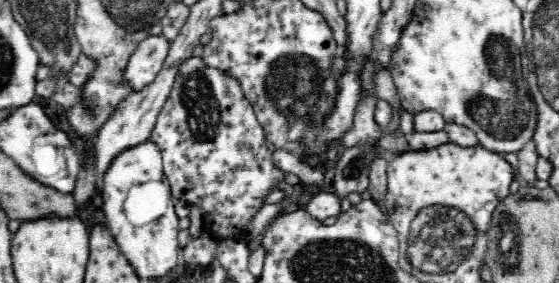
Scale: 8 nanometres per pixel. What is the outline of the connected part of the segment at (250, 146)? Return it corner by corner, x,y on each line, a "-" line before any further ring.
192,56
178,66
171,91
158,114
149,141
160,147
163,172
171,185
172,196
184,199
190,206
200,206
214,218
212,222
222,222
210,226
216,234
222,238
234,238
246,224
250,224
276,184
285,180
285,172
276,168
272,152
266,147
264,129
255,116
252,104
244,97
240,83
234,78
208,67
202,58

